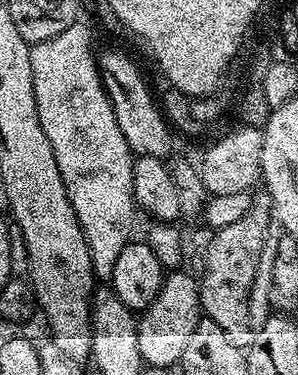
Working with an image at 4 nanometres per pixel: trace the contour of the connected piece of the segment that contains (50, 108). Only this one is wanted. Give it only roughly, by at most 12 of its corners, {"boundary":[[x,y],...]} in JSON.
{"boundary":[[77,21],[31,44],[38,121],[111,280],[134,156]]}

